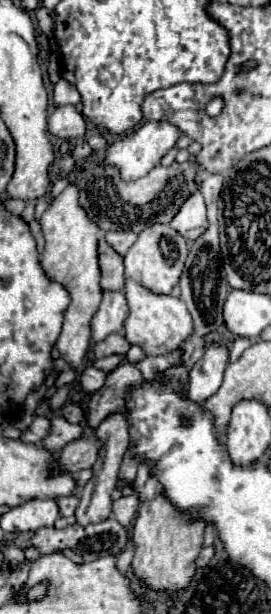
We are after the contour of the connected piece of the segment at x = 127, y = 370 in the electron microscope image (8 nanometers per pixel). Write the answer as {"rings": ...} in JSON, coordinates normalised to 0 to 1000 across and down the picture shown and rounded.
{"rings":[[[483,564],[469,573],[469,593],[432,596],[387,619],[387,625],[336,645],[321,658],[321,691],[358,697],[395,678],[439,671],[476,642],[483,629],[520,625],[520,606],[491,596],[506,586],[528,586],[535,573],[513,564]]]}

